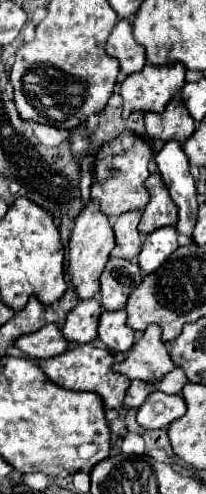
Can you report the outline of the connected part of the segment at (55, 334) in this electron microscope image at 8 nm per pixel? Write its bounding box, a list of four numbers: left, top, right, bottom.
[16,323,70,359]

